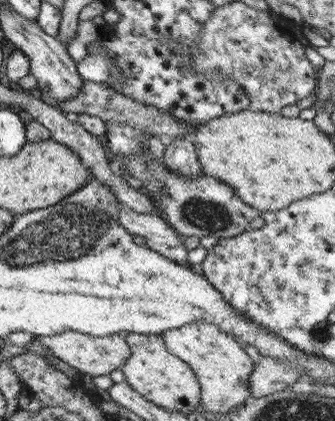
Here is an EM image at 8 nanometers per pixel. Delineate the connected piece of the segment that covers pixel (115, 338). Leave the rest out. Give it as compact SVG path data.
M66 330L53 336L34 335L34 338L41 346L46 348L48 354L59 358L61 362L65 362L74 370L93 377L103 376L103 374L109 374L111 370L119 369L130 353L123 334L119 333L95 337L74 330Z

